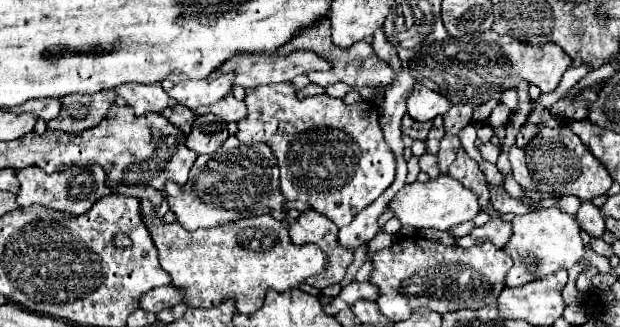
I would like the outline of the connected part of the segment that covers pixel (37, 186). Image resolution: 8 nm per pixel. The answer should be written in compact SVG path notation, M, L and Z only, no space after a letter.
M66 166L64 170L58 170L54 174L46 174L40 168L24 168L16 172L18 182L20 182L20 192L18 192L18 206L32 206L40 204L50 210L60 210L68 214L84 214L86 210L92 208L96 200L112 192L112 186L106 182L106 172L98 166Z

